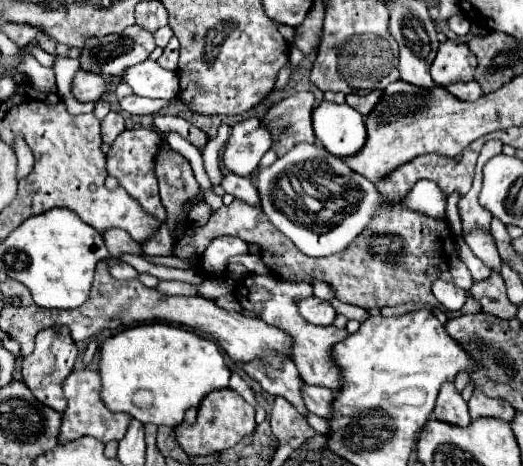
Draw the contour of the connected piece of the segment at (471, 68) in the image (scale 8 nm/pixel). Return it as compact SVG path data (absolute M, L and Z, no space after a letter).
M448 39L440 43L440 49L430 67L430 73L434 83L444 87L458 81L472 81L476 65L478 65L476 55L472 55L466 43Z

